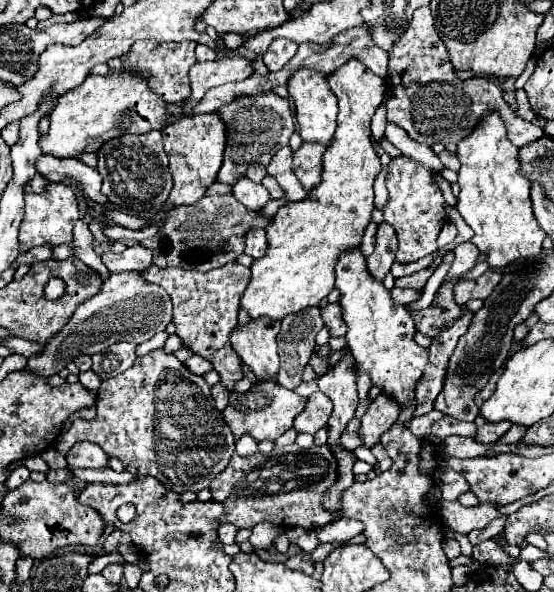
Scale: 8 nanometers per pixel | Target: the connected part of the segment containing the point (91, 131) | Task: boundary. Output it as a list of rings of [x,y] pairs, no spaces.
[[[122,68],[122,72],[110,70],[106,76],[90,74],[82,86],[62,94],[60,102],[56,104],[50,116],[50,132],[40,138],[44,154],[54,154],[58,158],[72,158],[82,152],[96,152],[98,146],[108,142],[108,138],[118,138],[120,134],[126,132],[146,134],[150,130],[162,130],[166,126],[166,102],[158,94],[152,94],[152,90],[148,88],[148,78],[150,78],[148,72],[134,68]]]

